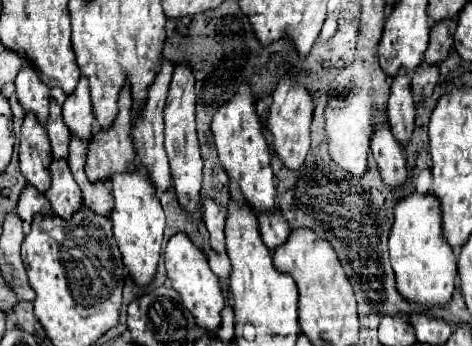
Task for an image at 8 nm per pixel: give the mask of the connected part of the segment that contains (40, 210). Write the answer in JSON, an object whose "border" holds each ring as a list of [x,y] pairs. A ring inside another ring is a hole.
{"border":[[[32,184],[24,186],[24,192],[20,194],[18,206],[16,206],[16,214],[24,220],[24,222],[32,222],[34,214],[48,214],[52,212],[46,196],[42,192],[38,192],[36,188],[32,188]]]}

